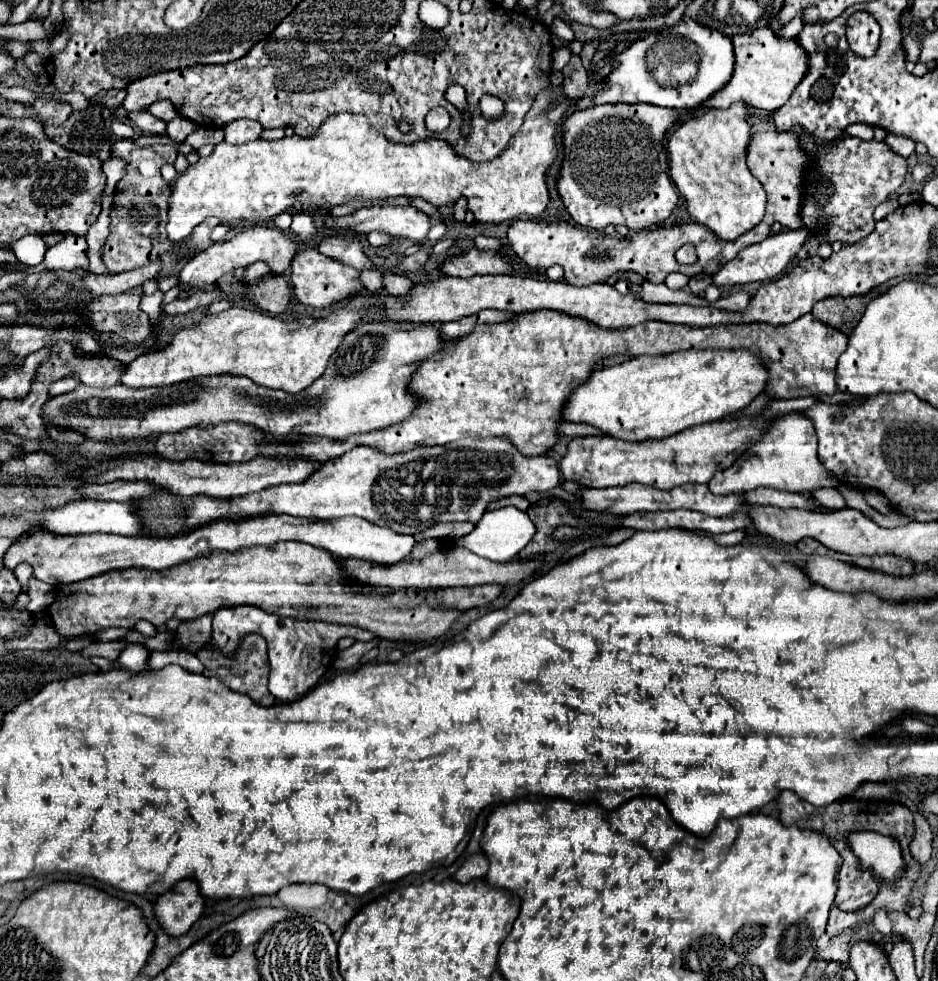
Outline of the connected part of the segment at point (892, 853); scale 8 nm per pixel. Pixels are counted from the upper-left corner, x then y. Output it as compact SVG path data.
M850 832L848 846L860 860L860 868L870 870L880 886L894 886L906 874L906 860L898 840L878 832Z

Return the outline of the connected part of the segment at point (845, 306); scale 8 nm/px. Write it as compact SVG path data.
M892 282L882 284L868 294L854 296L854 298L824 298L814 304L812 314L816 320L820 320L832 328L838 328L844 334L852 334L864 314L864 308L868 306L868 302L874 300L876 296L880 296L882 292L886 292L890 286L892 286Z

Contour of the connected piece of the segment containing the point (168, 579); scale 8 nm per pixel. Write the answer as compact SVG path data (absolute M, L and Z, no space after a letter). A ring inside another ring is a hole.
M278 542L270 548L254 546L240 552L214 552L210 556L202 556L198 560L190 560L166 570L148 570L148 568L126 568L126 570L110 570L100 576L74 582L68 586L56 588L56 602L46 610L52 618L52 624L60 636L90 636L104 628L132 628L138 620L148 620L156 626L176 618L176 620L194 620L206 614L212 614L220 608L234 608L242 604L260 606L266 612L278 616L294 616L306 620L324 620L332 624L350 624L364 630L370 630L378 638L386 640L412 640L412 642L428 642L432 638L444 636L462 616L458 608L446 606L430 606L422 602L416 608L394 608L386 604L386 592L374 594L374 586L352 582L340 562L324 548L304 544L304 542Z

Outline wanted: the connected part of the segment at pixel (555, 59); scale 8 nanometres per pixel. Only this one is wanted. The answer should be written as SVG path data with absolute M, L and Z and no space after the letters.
M560 46L552 53L552 71L561 71L562 68L569 62L570 60L570 50L566 46Z

